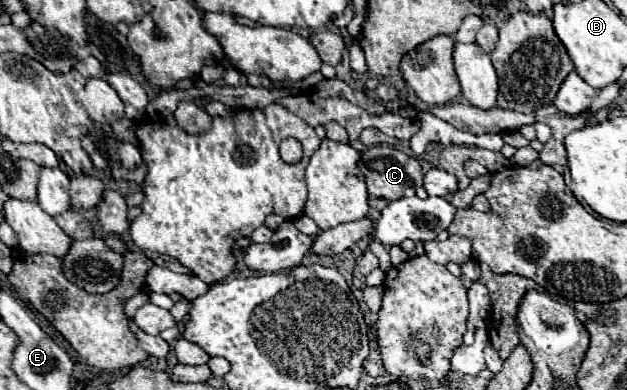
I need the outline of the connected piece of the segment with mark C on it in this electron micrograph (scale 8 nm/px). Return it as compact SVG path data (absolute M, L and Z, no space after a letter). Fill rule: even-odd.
M374 145L368 151L362 153L358 161L358 169L366 181L370 199L388 199L396 201L402 197L412 197L418 187L422 187L422 169L420 163L414 157L408 157L406 153L388 147L388 145Z

